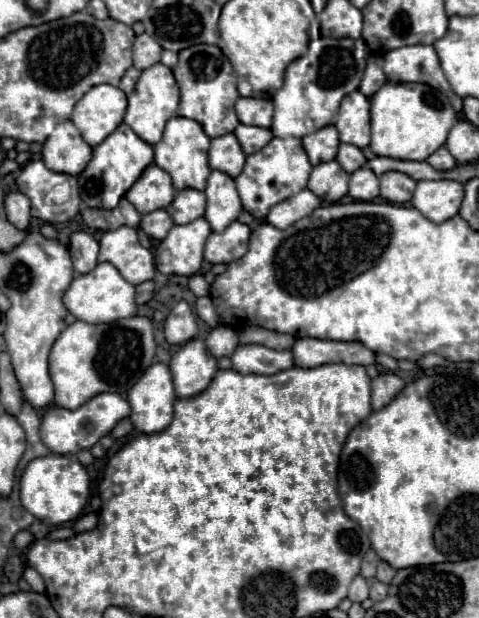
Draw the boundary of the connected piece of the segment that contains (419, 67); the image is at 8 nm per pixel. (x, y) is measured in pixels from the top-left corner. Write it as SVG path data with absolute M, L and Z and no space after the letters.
M402 46L384 56L384 74L390 82L422 82L442 90L456 112L462 110L462 98L450 92L450 84L440 68L434 46Z

